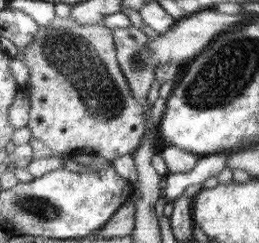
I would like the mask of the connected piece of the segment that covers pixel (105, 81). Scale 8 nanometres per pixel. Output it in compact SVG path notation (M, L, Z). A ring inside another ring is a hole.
M71 16L55 17L54 20L46 26L40 26L34 40L25 46L21 54L26 66L30 69L30 80L26 84L27 92L30 95L30 112L27 127L32 132L32 137L43 142L48 148L52 149L57 156L73 156L76 154L95 154L102 156L106 160L114 160L119 156L133 153L142 142L142 137L146 135L145 118L143 117L143 106L133 97L133 92L129 89L128 81L120 70L116 60L115 44L113 31L104 26L101 22L98 24L78 24Z

